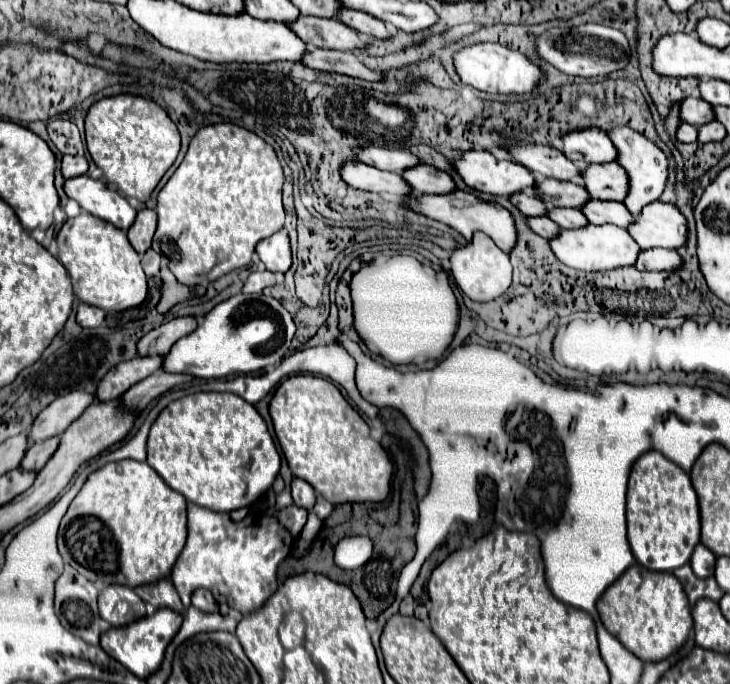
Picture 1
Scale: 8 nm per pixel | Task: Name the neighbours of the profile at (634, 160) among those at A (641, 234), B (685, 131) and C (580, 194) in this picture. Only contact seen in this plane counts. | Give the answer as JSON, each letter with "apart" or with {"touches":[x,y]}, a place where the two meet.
{"A":{"touches":[646,206]},"B":"apart","C":"apart"}

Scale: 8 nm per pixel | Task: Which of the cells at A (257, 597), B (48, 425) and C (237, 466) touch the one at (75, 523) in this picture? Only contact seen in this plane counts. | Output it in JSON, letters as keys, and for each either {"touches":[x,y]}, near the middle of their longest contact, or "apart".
{"A":{"touches":[178,556]},"B":"apart","C":{"touches":[165,481]}}

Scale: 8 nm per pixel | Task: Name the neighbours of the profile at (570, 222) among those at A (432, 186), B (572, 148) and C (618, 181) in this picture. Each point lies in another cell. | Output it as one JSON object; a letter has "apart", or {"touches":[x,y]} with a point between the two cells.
{"A":"apart","B":"apart","C":"apart"}

